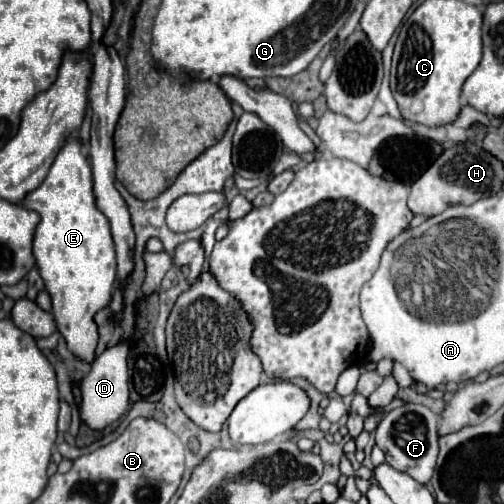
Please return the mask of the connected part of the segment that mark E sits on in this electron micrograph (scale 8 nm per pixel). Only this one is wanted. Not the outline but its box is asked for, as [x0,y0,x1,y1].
[21,138,117,364]

